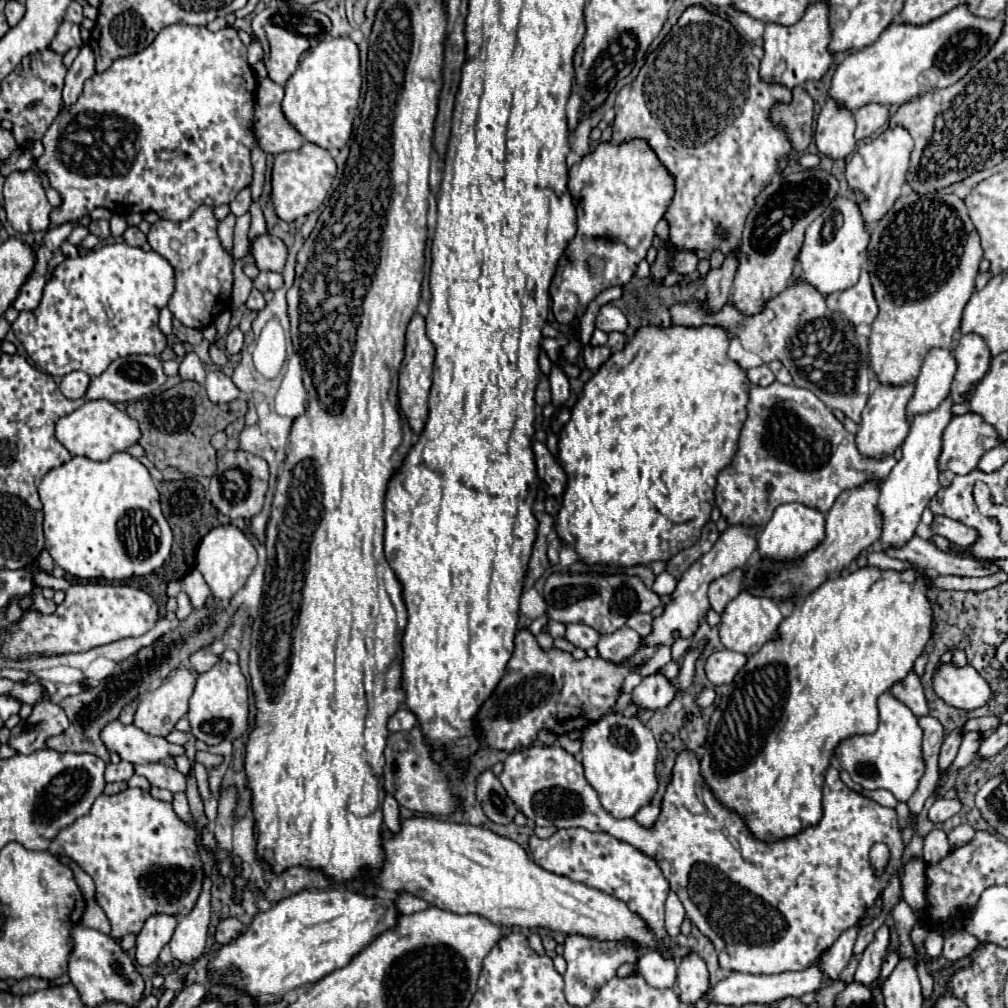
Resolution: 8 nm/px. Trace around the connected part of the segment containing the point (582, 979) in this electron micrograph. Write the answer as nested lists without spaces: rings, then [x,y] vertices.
[[[569,934],[563,942],[563,948],[565,948],[563,956],[567,960],[567,972],[563,974],[565,998],[571,1006],[587,1006],[595,998],[597,990],[615,976],[621,964],[635,964],[639,960],[639,954],[643,952],[641,946],[635,946],[627,940],[609,942],[609,940],[597,940],[581,934]]]

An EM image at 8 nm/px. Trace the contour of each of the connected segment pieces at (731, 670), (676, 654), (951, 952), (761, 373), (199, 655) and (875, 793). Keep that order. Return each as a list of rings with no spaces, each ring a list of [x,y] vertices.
[[[733,650],[713,652],[705,660],[705,674],[707,674],[709,682],[715,686],[729,684],[735,678],[735,674],[745,666],[745,662],[747,662],[747,656],[733,652]]]
[[[691,638],[687,640],[677,640],[673,646],[671,646],[671,656],[673,656],[673,662],[679,662],[683,658],[683,654],[689,650],[689,646],[693,644]]]
[[[959,930],[959,932],[955,932],[953,936],[945,938],[943,956],[953,962],[953,960],[959,960],[959,958],[969,956],[979,944],[981,944],[981,942],[979,942],[975,936],[971,936],[971,934],[965,932],[965,930]]]
[[[767,366],[751,368],[751,370],[747,372],[747,376],[749,376],[749,380],[751,380],[755,386],[769,386],[769,384],[775,382],[775,376],[773,376],[773,372],[771,372]]]
[[[201,648],[199,652],[195,652],[189,660],[189,666],[195,668],[197,672],[207,672],[209,668],[213,668],[221,658],[217,654],[213,654],[209,648]]]
[[[863,790],[861,794],[871,798],[871,800],[875,800],[881,806],[887,806],[887,808],[895,808],[897,806],[897,800],[893,800],[891,792],[885,792],[885,790]]]

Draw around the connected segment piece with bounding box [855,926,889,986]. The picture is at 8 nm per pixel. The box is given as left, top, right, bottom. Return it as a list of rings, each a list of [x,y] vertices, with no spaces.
[[[881,926],[875,940],[863,952],[863,960],[855,972],[857,982],[869,986],[879,976],[881,964],[887,956],[887,948],[889,948],[889,930],[887,930],[887,926]]]

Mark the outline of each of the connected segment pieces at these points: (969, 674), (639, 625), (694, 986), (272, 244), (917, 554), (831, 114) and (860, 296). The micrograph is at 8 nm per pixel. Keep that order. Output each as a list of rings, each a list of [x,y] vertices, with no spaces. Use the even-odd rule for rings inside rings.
[[[951,662],[937,664],[933,674],[933,690],[947,704],[963,710],[975,710],[991,698],[991,688],[973,666],[955,666]]]
[[[637,612],[637,616],[631,616],[627,620],[627,626],[633,628],[635,632],[639,632],[641,636],[647,636],[651,632],[651,622],[653,622],[653,616],[651,614],[641,614]]]
[[[689,950],[681,958],[677,968],[677,986],[681,990],[679,1000],[687,1004],[697,1002],[709,990],[709,972],[705,960],[697,952]]]
[[[265,234],[259,236],[253,244],[253,254],[255,254],[255,264],[259,270],[271,270],[271,272],[283,272],[285,262],[287,262],[287,246],[281,238]]]
[[[913,536],[901,548],[891,546],[891,548],[885,548],[883,552],[891,558],[905,560],[905,562],[915,562],[921,568],[935,570],[943,576],[949,576],[949,574],[957,574],[957,576],[993,576],[993,574],[1001,572],[1001,568],[997,566],[997,560],[979,560],[979,558],[947,554],[947,552],[941,552],[929,540],[923,540],[919,536]]]
[[[827,98],[815,128],[815,142],[823,156],[845,158],[855,152],[855,118],[849,108],[837,106],[833,98]]]
[[[861,270],[861,278],[853,288],[847,288],[839,296],[839,310],[855,324],[871,324],[877,316],[877,302],[873,296],[867,270]]]

